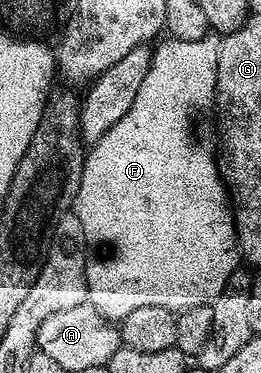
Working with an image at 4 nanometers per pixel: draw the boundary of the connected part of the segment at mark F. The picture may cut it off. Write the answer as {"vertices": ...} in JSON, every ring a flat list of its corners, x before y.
{"vertices":[[209,35,202,39,174,39,168,37,161,40,160,46,155,46,152,49,152,62,150,67,146,71,146,79,142,79,142,87,138,87,138,95,134,99,134,103,130,103,130,111,126,111,126,115,122,115,122,119,118,119,118,123,114,123,114,127,110,127,110,131,106,131,106,135,102,135,102,139,95,142,87,150,84,159,84,170,82,171,82,179,80,180,80,186,76,192,76,199,74,202,74,211,78,215,78,223,82,223,82,231,84,232,84,238,88,244,88,258,86,259,86,283,88,284,88,301,92,304,103,317,108,318,113,323,119,323,123,321,126,315,130,315,130,311,138,311,138,307,166,307,173,311,183,311,186,309,198,307,199,305,211,305,215,301,218,295,222,295,222,291,228,286,228,280,230,275,238,267,238,246,236,244,236,218,234,216,233,206,230,204,230,193,224,183,224,178,220,172,220,166,218,164,218,157,215,152,212,153,204,145,192,145,192,137,188,134,188,116,191,113,199,111,203,105,211,106,216,100,216,72,218,71,218,51,220,50,221,38,216,35]]}

